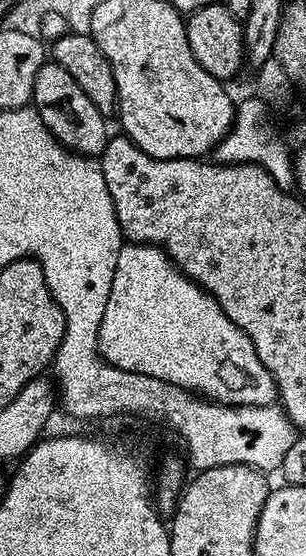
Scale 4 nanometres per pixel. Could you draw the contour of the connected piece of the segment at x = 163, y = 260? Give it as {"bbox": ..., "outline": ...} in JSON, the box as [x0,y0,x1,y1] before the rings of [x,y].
{"bbox":[98,241,278,407],"outline":[[[128,241],[121,246],[118,253],[118,265],[114,265],[114,281],[110,285],[110,297],[106,300],[106,313],[102,313],[102,325],[98,329],[98,351],[101,359],[106,360],[118,369],[126,369],[130,373],[138,373],[148,379],[170,381],[170,385],[178,385],[187,391],[195,391],[197,395],[214,403],[224,403],[227,407],[273,405],[278,399],[274,377],[268,372],[266,365],[262,365],[250,337],[246,337],[246,333],[242,329],[238,329],[238,325],[234,325],[234,321],[230,321],[230,317],[226,317],[226,313],[222,313],[222,309],[218,305],[218,301],[214,301],[214,297],[207,295],[194,280],[187,279],[178,270],[176,264],[172,262],[172,258],[164,251],[164,248],[154,247],[151,243]]]}

